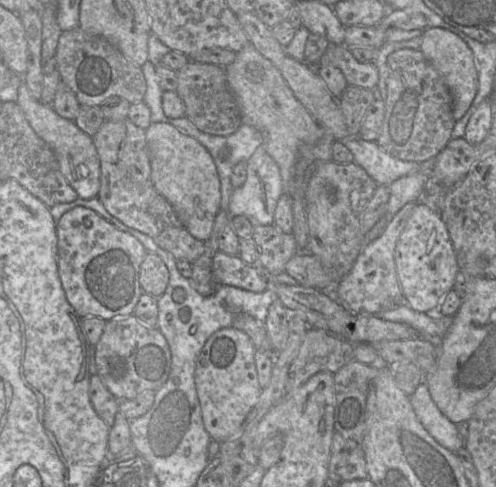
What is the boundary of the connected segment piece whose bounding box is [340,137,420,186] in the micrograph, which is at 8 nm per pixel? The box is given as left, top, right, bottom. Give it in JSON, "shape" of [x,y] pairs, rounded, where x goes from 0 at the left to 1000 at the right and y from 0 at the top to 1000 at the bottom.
{"shape":[[[702,281],[685,292],[708,310],[714,333],[730,343],[764,382],[784,380],[847,347],[847,335],[796,324],[758,292],[736,290],[726,281]]]}

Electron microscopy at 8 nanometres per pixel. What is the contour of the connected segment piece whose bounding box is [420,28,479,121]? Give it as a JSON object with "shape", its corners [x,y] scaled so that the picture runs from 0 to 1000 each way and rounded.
{"shape":[[[859,57],[851,72],[847,105],[879,142],[905,183],[913,203],[913,240],[927,246],[948,222],[966,179],[964,148],[952,103],[919,70],[893,57]]]}

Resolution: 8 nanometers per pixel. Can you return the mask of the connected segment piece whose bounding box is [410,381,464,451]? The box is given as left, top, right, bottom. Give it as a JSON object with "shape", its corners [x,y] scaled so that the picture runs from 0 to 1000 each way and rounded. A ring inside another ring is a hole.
{"shape":[[[855,782],[827,813],[827,823],[843,862],[889,916],[907,926],[921,926],[935,916],[919,871],[879,834]]]}

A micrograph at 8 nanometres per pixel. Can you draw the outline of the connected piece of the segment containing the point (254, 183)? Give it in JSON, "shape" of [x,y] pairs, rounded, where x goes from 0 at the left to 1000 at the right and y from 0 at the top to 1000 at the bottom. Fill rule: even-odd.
{"shape":[[[522,300],[496,333],[496,370],[488,382],[468,394],[460,437],[466,446],[494,444],[510,466],[552,460],[558,415],[573,396],[563,343],[552,326]]]}

